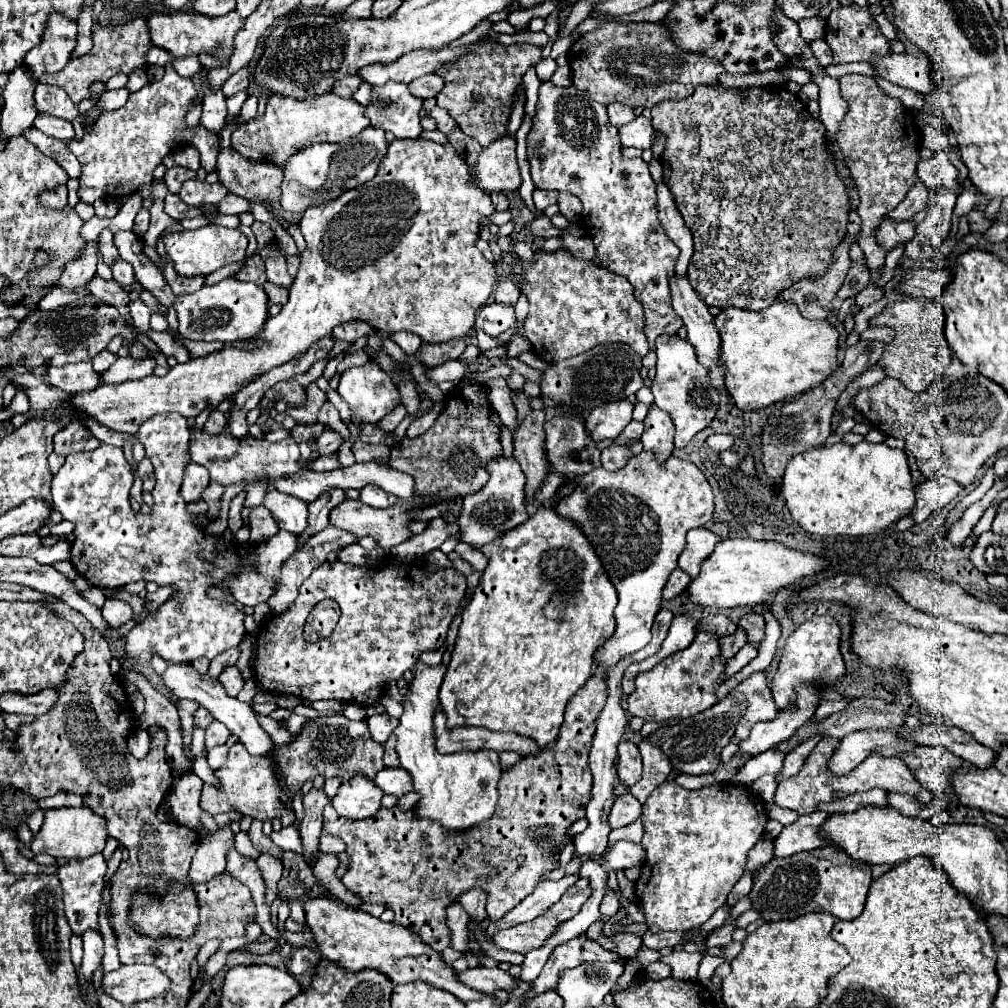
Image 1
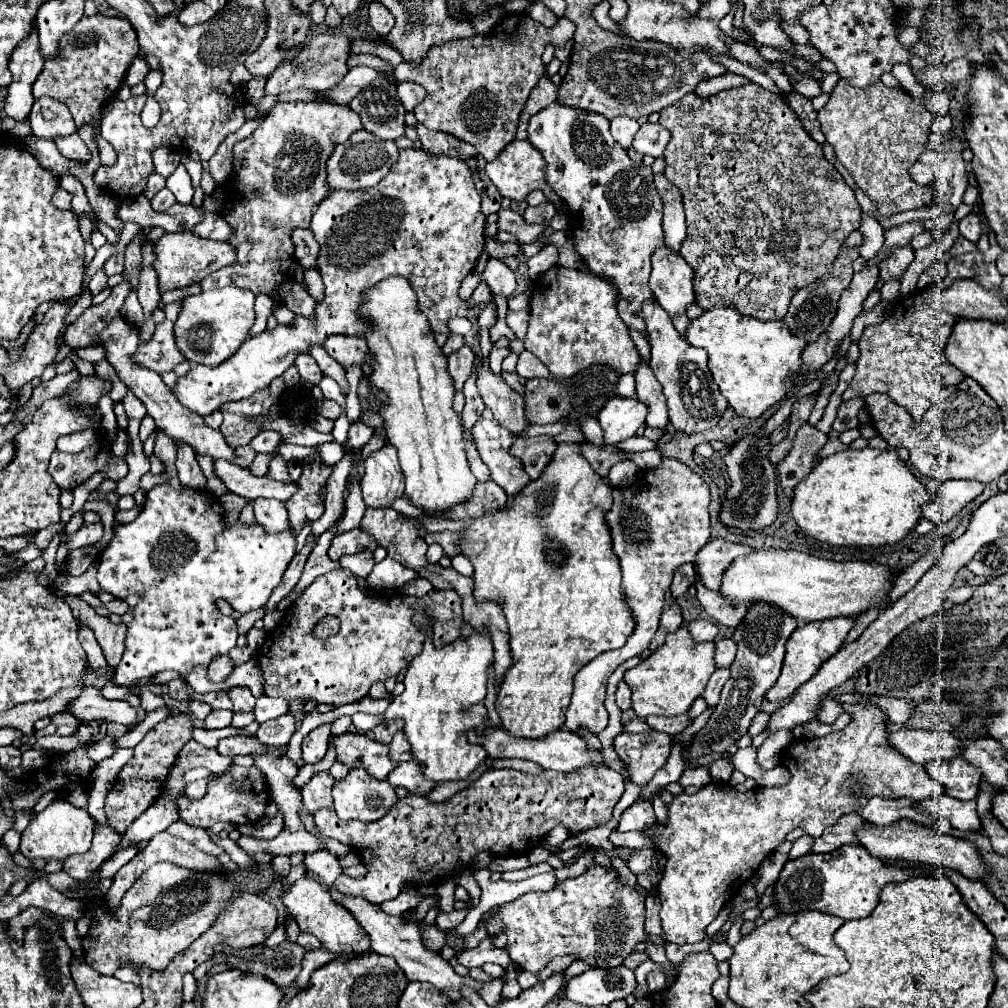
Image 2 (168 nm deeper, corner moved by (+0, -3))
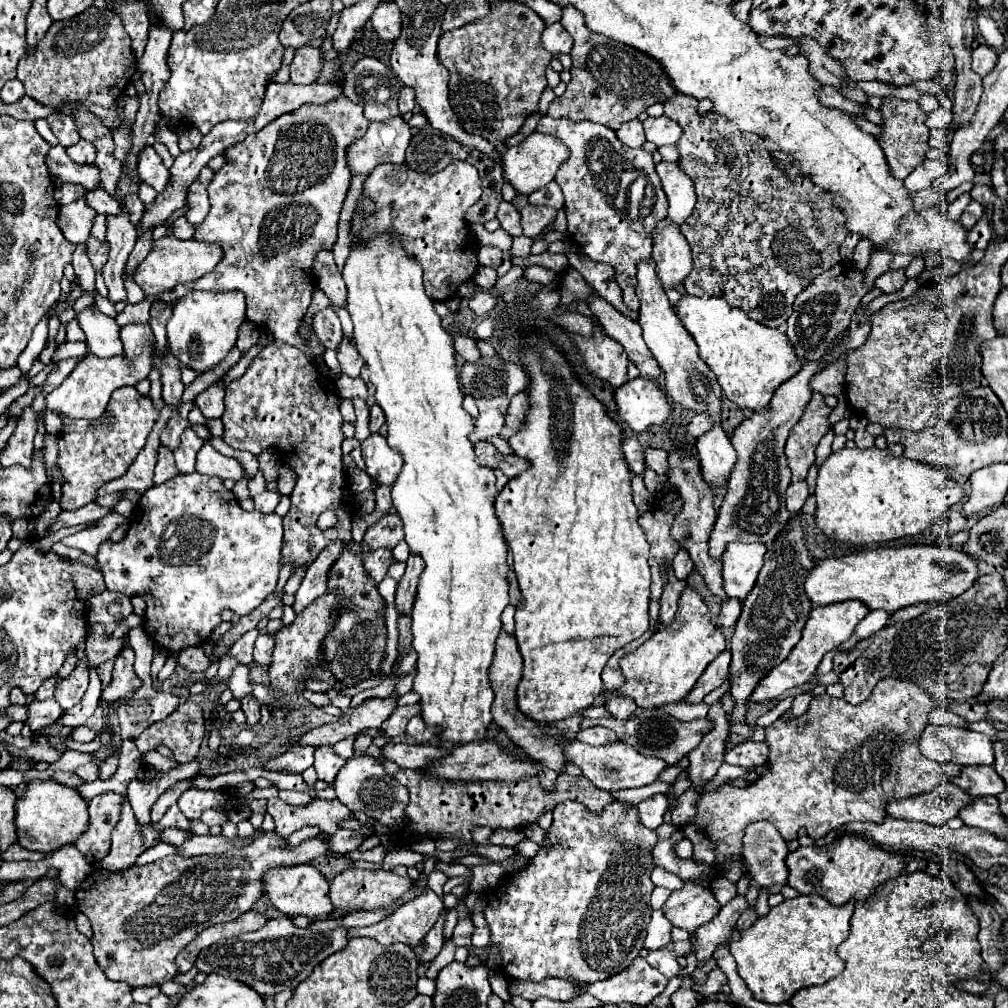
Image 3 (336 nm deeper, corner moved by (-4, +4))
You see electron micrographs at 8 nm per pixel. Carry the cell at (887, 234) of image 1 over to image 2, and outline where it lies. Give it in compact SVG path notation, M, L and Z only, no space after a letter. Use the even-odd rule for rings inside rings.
M912 246L906 248L896 248L882 264L880 264L880 280L888 282L888 280L900 280L904 270L908 268L908 264L914 260L914 250Z

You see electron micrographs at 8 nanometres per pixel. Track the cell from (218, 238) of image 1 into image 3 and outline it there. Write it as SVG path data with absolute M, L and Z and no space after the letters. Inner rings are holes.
M174 235L172 237L162 237L162 239L154 241L150 257L146 257L138 265L134 281L144 289L146 295L148 293L150 295L160 295L164 291L172 291L180 283L196 281L202 275L210 273L222 261L222 257L224 257L224 251L216 243L202 243L202 241L196 241L196 239L182 241L182 239L176 239Z

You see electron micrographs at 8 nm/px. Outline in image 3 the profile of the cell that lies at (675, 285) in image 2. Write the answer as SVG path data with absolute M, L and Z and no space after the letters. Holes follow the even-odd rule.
M660 221L652 237L652 259L656 265L656 275L666 291L674 289L678 283L684 283L684 279L692 271L690 247L684 235L680 233L680 227L672 225L670 221Z

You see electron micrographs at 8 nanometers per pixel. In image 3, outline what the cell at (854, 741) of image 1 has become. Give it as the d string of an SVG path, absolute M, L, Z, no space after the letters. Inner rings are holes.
M926 725L918 745L920 753L938 763L994 765L992 741L984 733L960 727Z

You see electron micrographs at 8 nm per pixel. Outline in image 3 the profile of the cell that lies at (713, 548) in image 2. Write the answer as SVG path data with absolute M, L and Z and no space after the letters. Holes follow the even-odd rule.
M728 543L722 553L722 579L724 579L724 591L734 599L744 599L752 585L756 583L756 577L760 569L764 567L764 555L766 545L764 543Z

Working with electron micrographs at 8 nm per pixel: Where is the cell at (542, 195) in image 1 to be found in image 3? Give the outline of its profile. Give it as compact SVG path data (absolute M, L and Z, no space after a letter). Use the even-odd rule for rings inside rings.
M526 205L522 211L522 227L524 227L524 235L528 237L538 237L540 231L548 225L552 225L556 221L556 209L554 207L534 207L534 205Z

